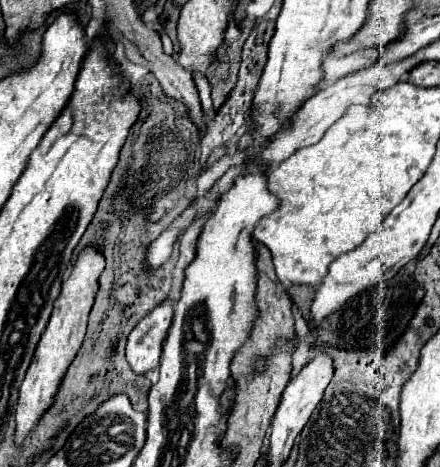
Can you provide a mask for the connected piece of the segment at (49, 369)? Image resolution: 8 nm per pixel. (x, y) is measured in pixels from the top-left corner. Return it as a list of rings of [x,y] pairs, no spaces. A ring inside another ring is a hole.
[[[88,244],[80,254],[78,260],[74,262],[74,266],[70,268],[68,278],[62,282],[62,290],[60,296],[54,302],[54,310],[52,316],[40,336],[40,342],[34,350],[30,368],[26,372],[26,378],[20,386],[20,398],[18,398],[18,408],[16,408],[16,442],[20,444],[24,440],[24,436],[30,432],[30,428],[38,422],[38,418],[44,414],[44,410],[52,404],[52,398],[60,386],[62,376],[66,374],[66,368],[70,366],[72,358],[76,356],[82,340],[84,340],[84,332],[86,332],[86,322],[88,322],[88,314],[92,310],[96,292],[98,292],[98,278],[104,272],[104,256],[102,250],[98,250],[100,246],[96,244]]]

